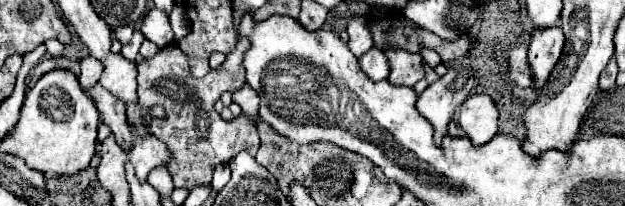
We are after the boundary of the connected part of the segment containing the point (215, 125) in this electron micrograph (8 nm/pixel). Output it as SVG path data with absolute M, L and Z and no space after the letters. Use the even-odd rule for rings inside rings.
M240 37L234 51L226 55L226 61L220 69L210 71L204 79L194 79L186 69L176 73L176 47L168 45L158 51L156 57L138 63L138 101L142 113L152 105L162 105L166 109L164 119L154 119L150 131L170 147L172 159L168 171L176 187L194 189L198 185L208 185L212 181L212 171L216 165L226 165L234 155L248 149L250 155L256 155L260 147L260 137L252 121L243 113L232 121L225 121L214 111L214 103L224 91L236 91L246 83L242 57L250 49L250 41Z

